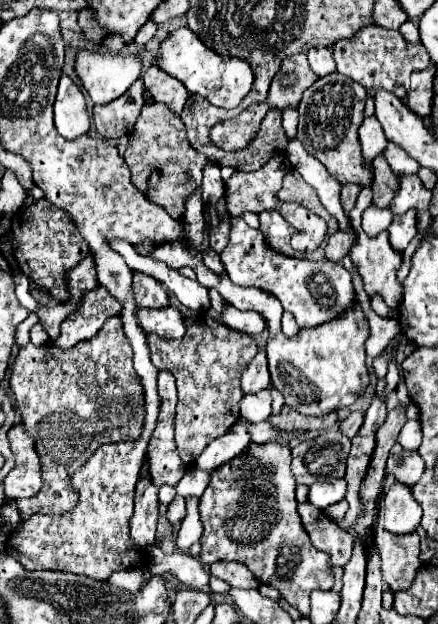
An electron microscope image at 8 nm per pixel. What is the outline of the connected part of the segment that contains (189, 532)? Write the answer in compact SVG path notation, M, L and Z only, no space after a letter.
M187 498L187 516L183 518L177 536L175 536L175 546L181 552L189 552L191 544L199 542L201 534L203 534L203 524L199 520L199 510L197 510L199 500L197 498Z

